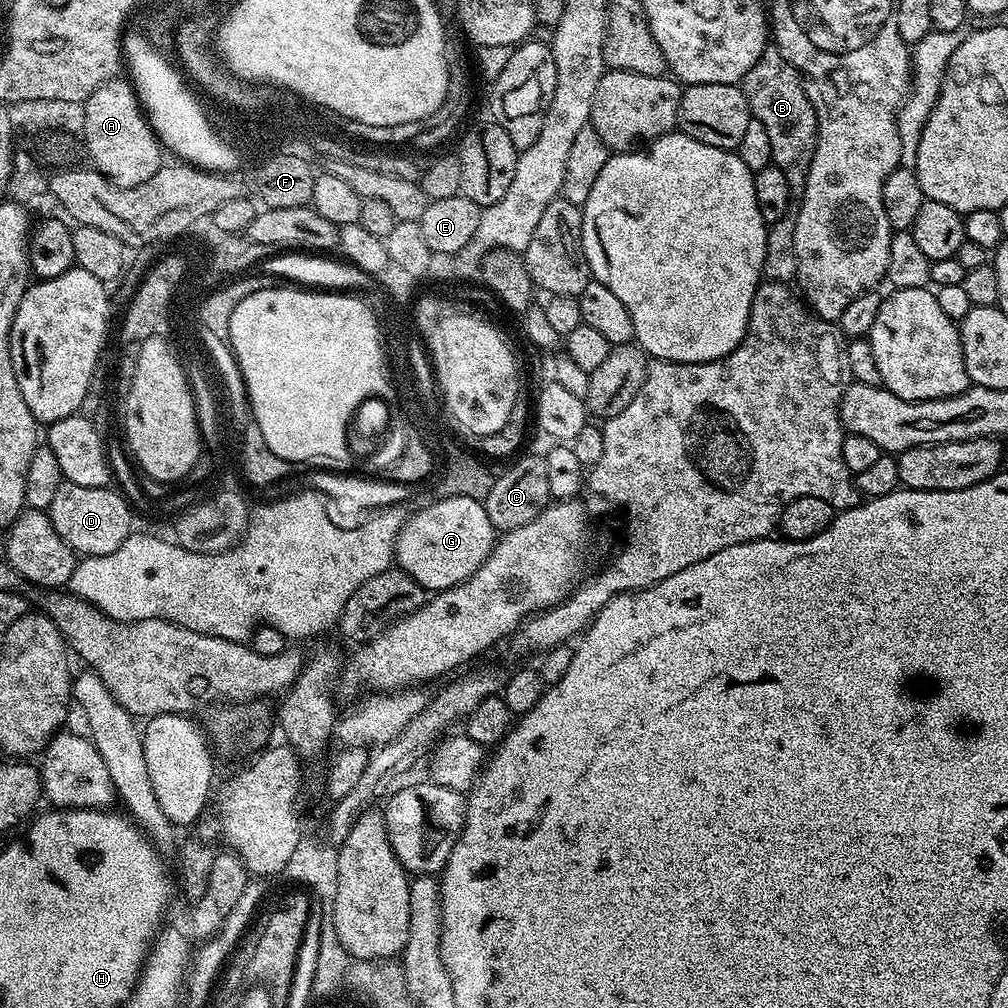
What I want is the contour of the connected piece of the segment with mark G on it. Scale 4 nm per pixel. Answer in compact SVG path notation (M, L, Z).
M446 497L433 499L432 504L420 508L409 515L396 536L394 560L403 571L418 581L429 593L444 592L447 588L458 586L466 578L473 576L482 566L484 559L492 553L492 546L498 539L497 529L492 527L483 503L468 497Z

